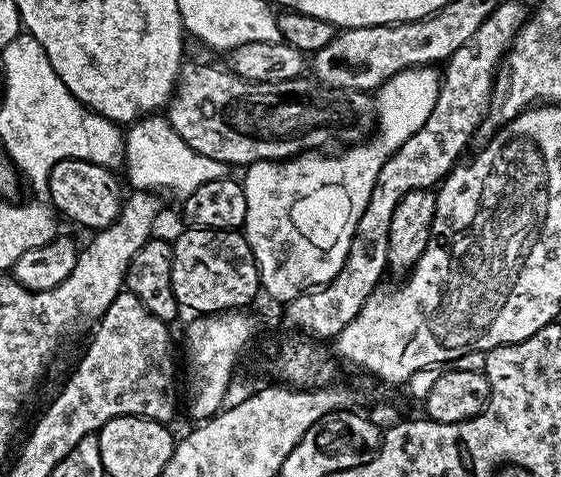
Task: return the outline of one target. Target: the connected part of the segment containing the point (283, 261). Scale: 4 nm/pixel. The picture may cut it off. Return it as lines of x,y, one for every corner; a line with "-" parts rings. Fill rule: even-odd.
434,65
428,67
409,67
400,73
396,73
388,82
382,84
376,92
376,134
369,141
363,141
357,145
350,145
345,149
339,150
342,151
339,155
330,155
334,153
299,153
285,159
269,159
268,161
251,163
245,168
246,179
243,178
241,180
244,197
248,197
248,213
246,214
244,234
248,245
252,249
252,253
256,257
258,282
261,290
265,292
265,294
267,291
272,298
279,299
279,304
285,305
291,303
296,297
305,295
308,291
313,291
322,287
325,283
330,283
336,277
336,273
340,273
340,269
348,257
348,249
352,245
352,237
356,233
356,225
368,205
368,197
372,195
372,189
378,180
380,169
386,164
387,159
389,159
395,151
400,149
400,145
404,145
404,141
408,141
408,137
415,135
420,129
420,125
424,125
424,121
428,119
428,113
432,113
432,105
436,103
439,82
440,71
439,68

